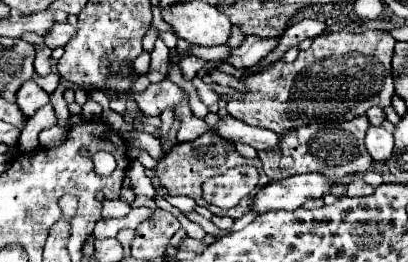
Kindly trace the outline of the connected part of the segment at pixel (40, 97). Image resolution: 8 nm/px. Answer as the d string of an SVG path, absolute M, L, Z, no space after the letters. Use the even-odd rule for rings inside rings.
M28 79L28 81L18 89L18 93L16 93L16 103L18 103L20 111L22 111L26 117L34 115L34 113L36 113L40 107L44 107L48 101L50 101L48 93L46 93L42 87L38 87L38 83L36 83L34 79Z

